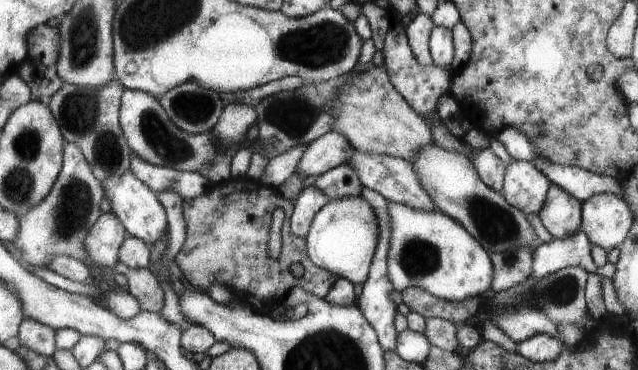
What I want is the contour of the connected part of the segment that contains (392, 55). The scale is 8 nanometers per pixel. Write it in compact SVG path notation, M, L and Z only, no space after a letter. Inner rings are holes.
M401 22L389 24L382 52L384 55L383 61L385 61L384 66L389 72L390 79L394 86L398 88L399 93L410 102L411 107L420 116L423 115L423 119L427 119L427 115L433 115L435 111L437 112L439 99L443 95L449 94L451 89L452 72L447 71L447 68L442 66L425 67L425 65L421 65L417 61L417 57L413 55L413 49L411 49L407 37L407 30Z

